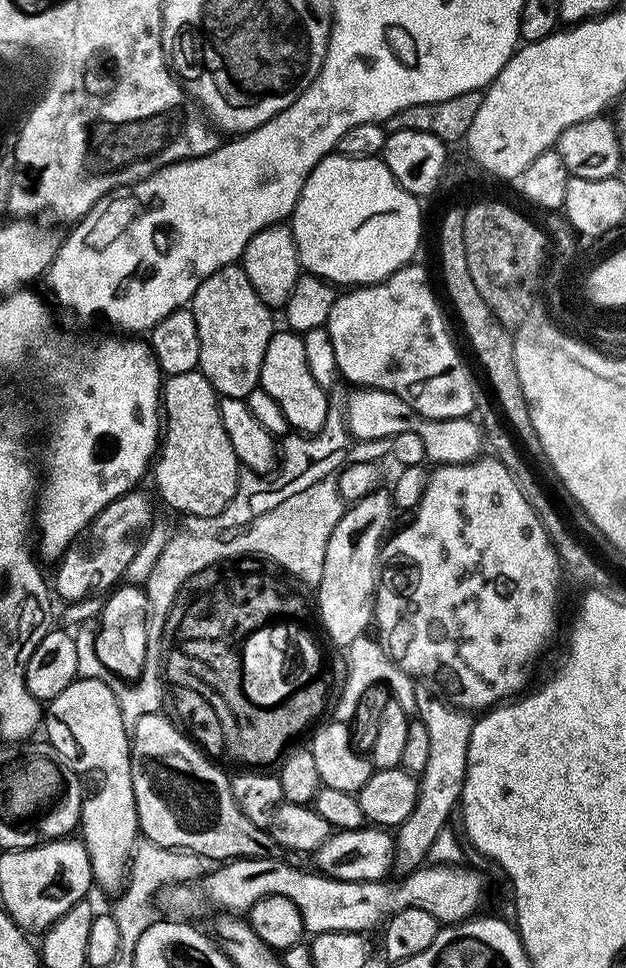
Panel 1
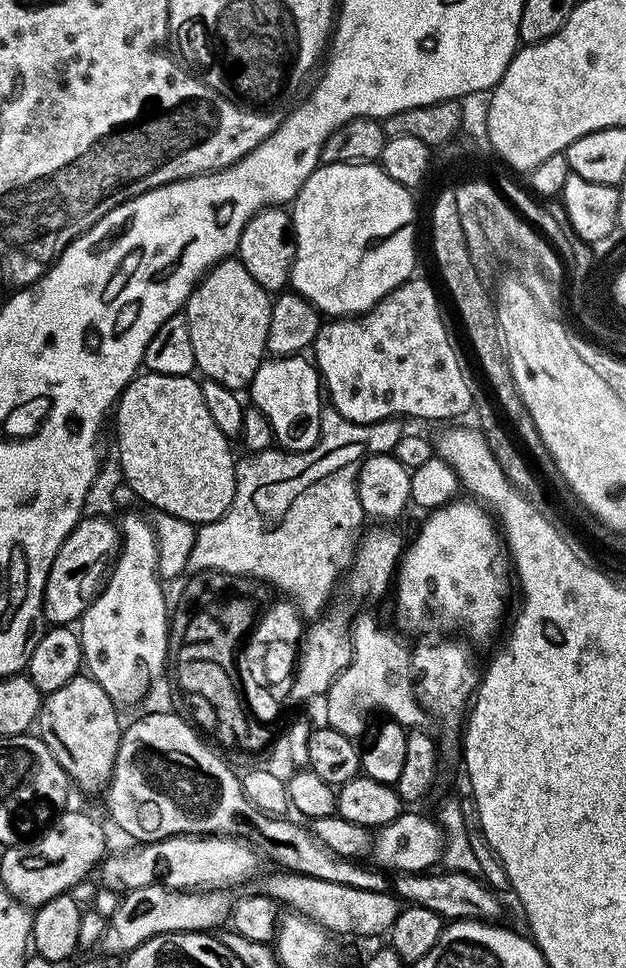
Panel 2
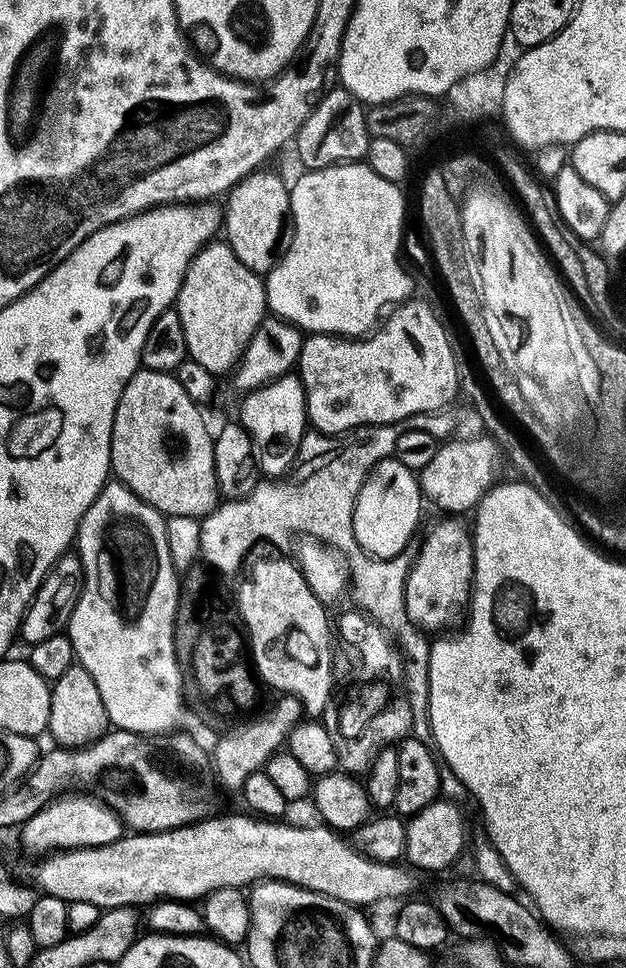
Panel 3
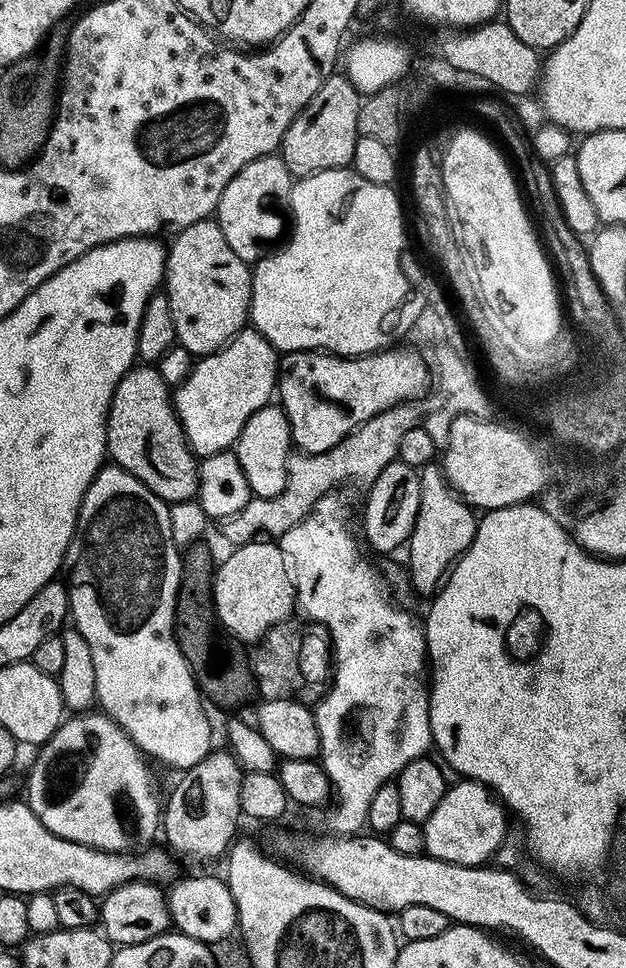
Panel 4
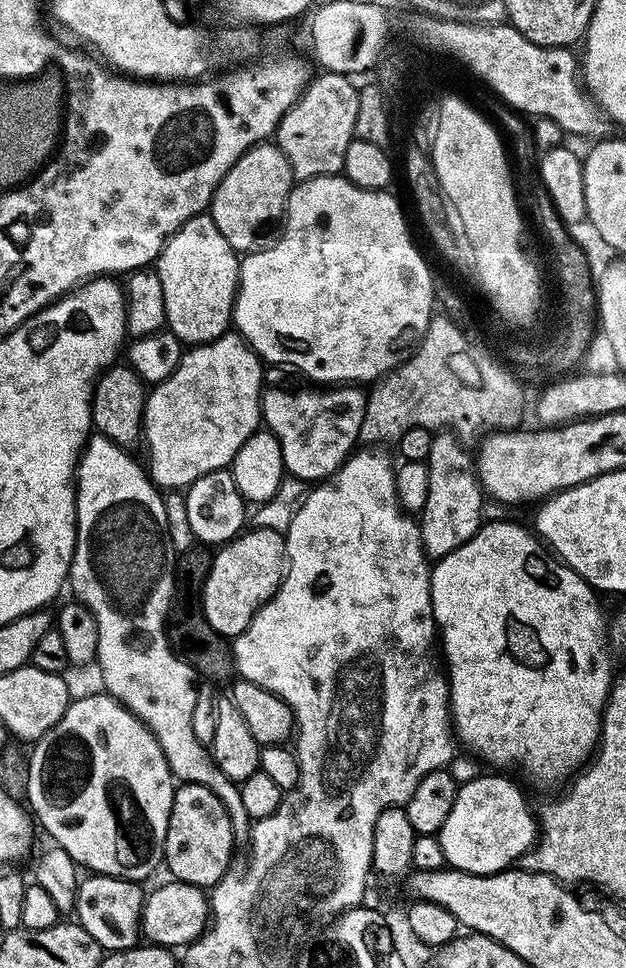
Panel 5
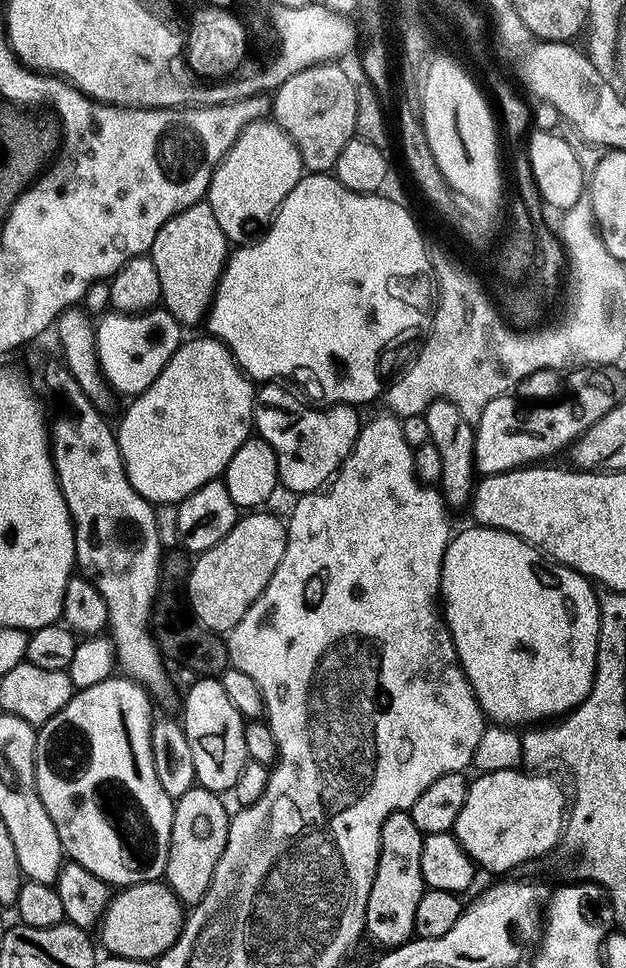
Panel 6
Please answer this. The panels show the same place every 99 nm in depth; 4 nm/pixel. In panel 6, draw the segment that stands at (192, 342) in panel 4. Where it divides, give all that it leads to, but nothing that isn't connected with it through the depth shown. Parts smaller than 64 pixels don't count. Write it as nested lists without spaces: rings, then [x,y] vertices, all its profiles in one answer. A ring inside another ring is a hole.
[[[201,202],[174,214],[174,218],[158,230],[150,255],[158,270],[163,307],[181,326],[196,324],[199,320],[201,323],[212,306],[216,284],[230,255],[230,241],[222,226],[218,226],[214,210],[210,210],[206,202]]]

